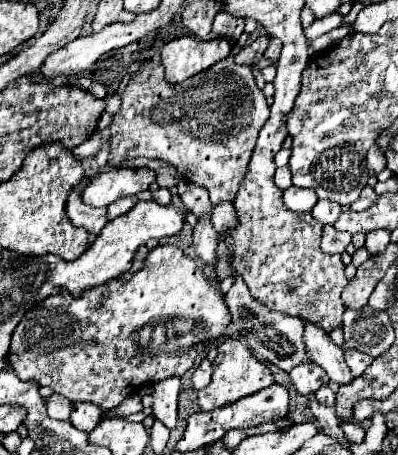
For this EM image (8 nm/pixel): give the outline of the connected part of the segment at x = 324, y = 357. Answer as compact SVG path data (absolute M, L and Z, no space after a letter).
M305 321L303 343L307 347L309 361L313 361L319 367L323 367L331 381L337 381L341 385L353 381L353 375L351 375L349 367L345 367L343 349L337 347L331 341L331 337L319 325L315 325L311 321Z

